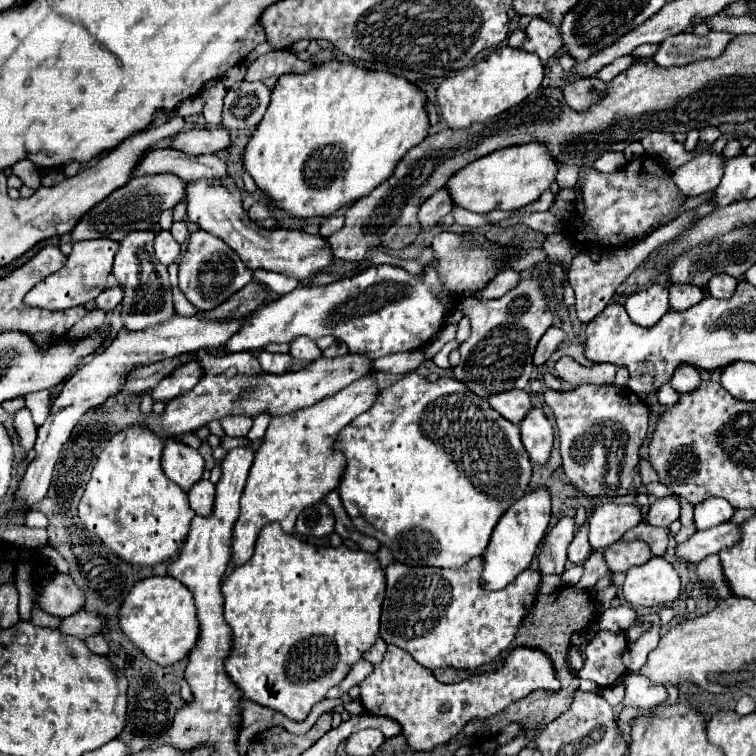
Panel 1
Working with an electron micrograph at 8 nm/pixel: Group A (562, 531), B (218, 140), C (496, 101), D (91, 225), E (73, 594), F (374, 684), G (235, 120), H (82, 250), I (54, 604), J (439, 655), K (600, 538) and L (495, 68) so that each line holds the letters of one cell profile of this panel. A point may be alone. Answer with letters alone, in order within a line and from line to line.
A
B
C L
D
E I
F
G
H
J
K

